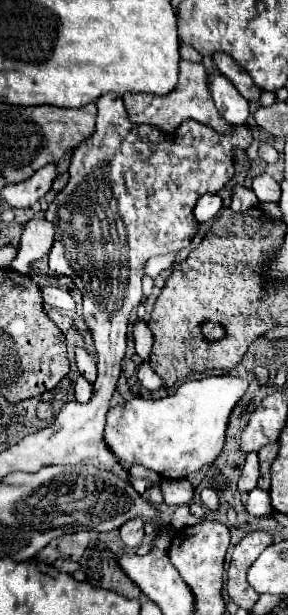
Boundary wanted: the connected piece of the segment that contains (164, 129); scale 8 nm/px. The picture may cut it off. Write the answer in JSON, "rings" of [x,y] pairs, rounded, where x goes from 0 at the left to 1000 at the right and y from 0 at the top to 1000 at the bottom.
{"rings":[[[656,99],[622,102],[622,141],[608,148],[594,148],[594,154],[566,154],[566,158],[441,154],[434,177],[441,177],[448,197],[462,203],[524,203],[524,207],[545,207],[573,220],[608,220],[622,203],[649,193],[691,197],[691,200],[733,207],[740,213],[753,213],[760,220],[788,220],[788,216],[816,213],[816,207],[767,190],[767,184],[753,180],[753,174],[740,167],[740,158],[733,158],[733,148],[726,148],[726,119],[719,119],[719,112],[705,106],[656,102]]]}

